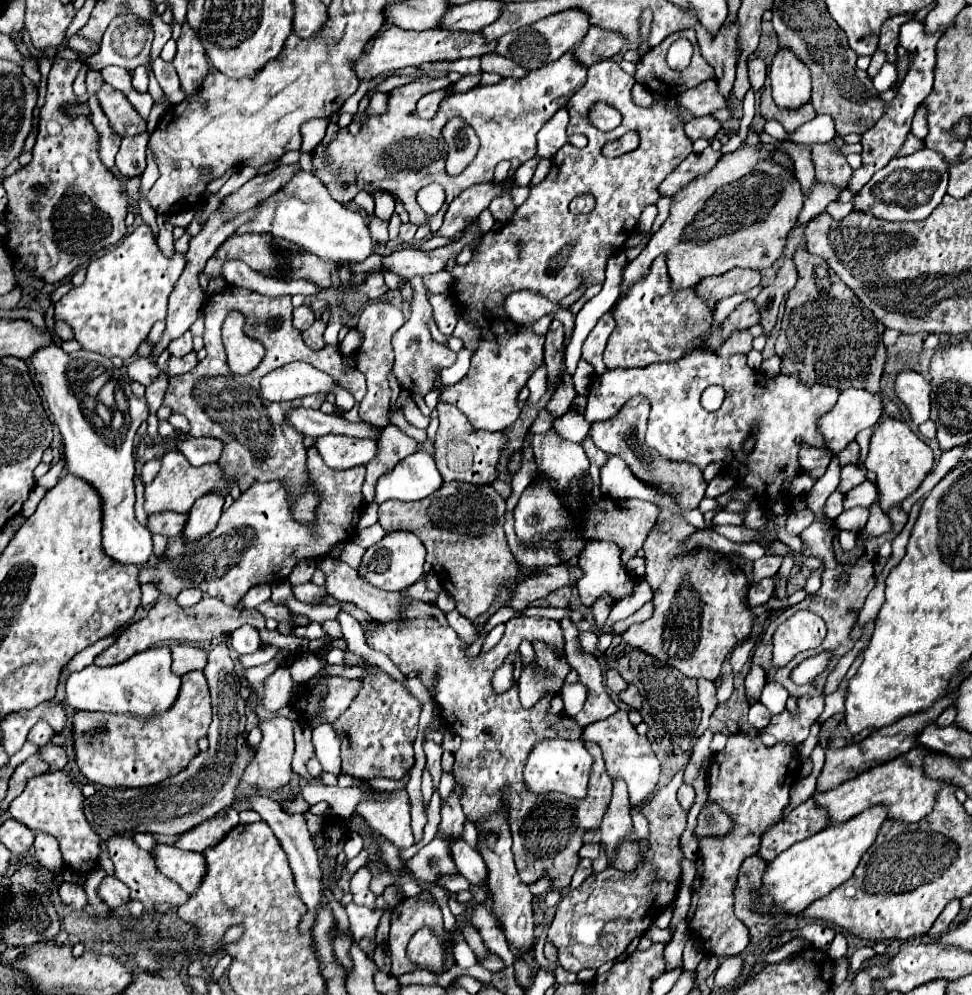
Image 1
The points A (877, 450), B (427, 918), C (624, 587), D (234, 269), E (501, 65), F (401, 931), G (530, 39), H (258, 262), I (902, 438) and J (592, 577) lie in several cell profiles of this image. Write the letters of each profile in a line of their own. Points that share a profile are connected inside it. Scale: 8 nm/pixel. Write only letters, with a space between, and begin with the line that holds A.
A I
B F
C J
D
E
G
H

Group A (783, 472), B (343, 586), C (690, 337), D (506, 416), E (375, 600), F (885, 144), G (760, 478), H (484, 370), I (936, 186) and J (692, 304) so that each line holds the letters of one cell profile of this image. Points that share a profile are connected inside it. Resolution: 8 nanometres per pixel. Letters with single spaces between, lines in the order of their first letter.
A G
B E
C J
D H
F
I

